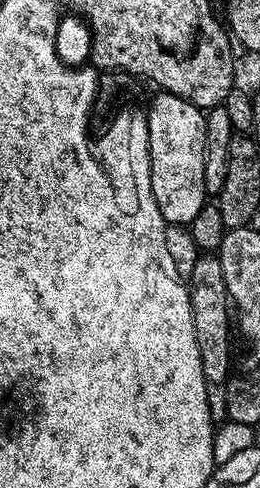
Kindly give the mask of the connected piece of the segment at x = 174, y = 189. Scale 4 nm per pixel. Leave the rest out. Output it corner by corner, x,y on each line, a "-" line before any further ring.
165,91
155,92
150,110
144,116
150,140
150,170
152,171
153,208
160,211
167,225
189,227
208,204
204,187
204,131
206,115
192,103

